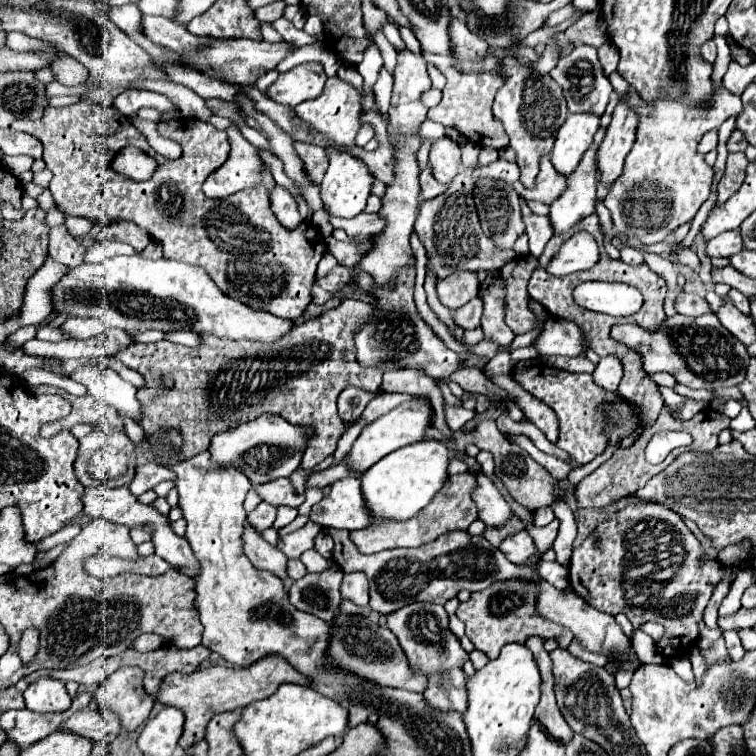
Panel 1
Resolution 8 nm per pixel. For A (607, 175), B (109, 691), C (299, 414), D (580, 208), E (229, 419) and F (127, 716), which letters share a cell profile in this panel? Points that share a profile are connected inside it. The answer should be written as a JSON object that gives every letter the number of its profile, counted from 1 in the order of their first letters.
{"A":1,"B":2,"C":3,"D":4,"E":3,"F":2}

